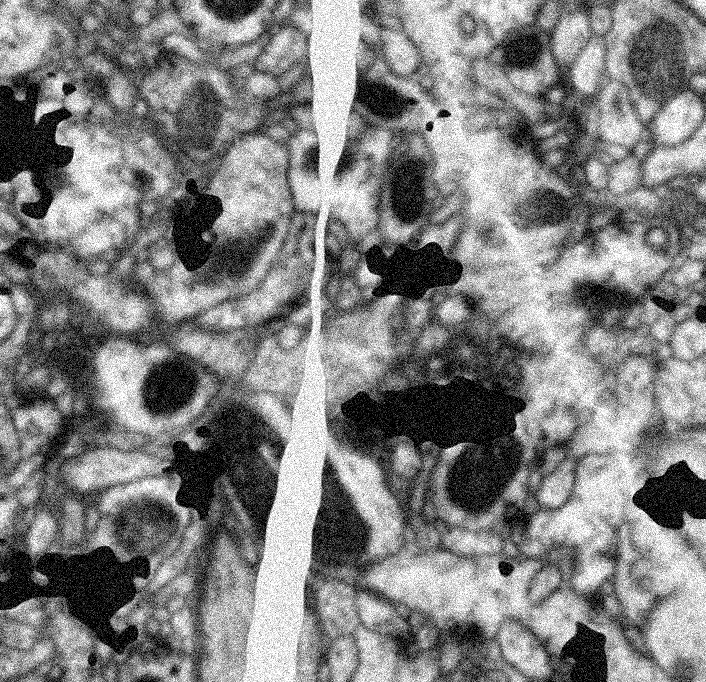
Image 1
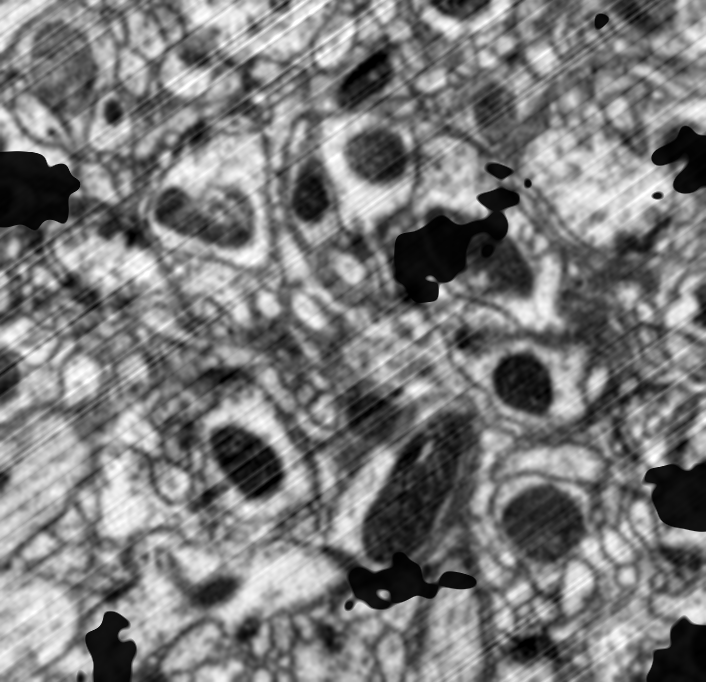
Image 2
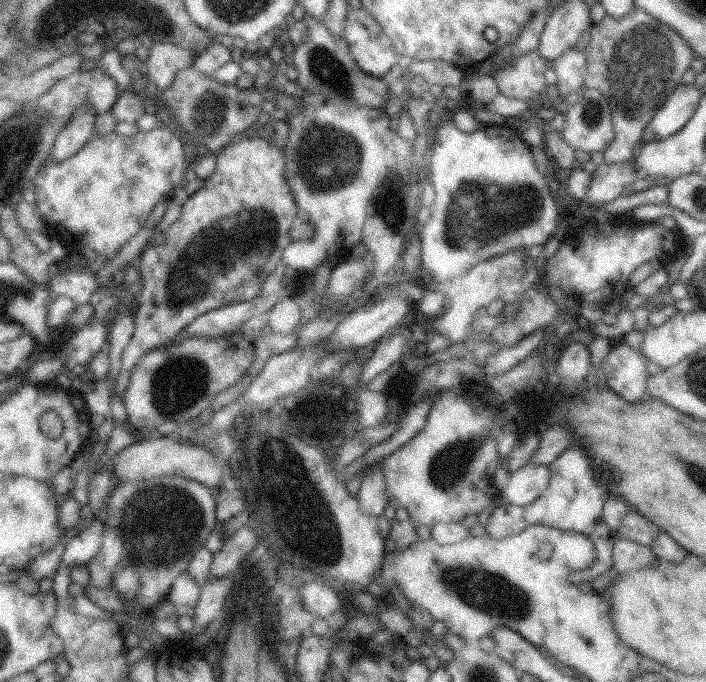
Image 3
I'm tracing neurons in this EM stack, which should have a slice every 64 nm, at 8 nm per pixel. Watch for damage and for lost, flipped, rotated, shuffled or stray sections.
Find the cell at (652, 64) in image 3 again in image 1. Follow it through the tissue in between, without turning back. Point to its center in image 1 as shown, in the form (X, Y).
(655, 45)

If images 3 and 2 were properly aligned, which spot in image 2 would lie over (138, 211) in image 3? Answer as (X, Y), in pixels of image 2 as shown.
(567, 211)

